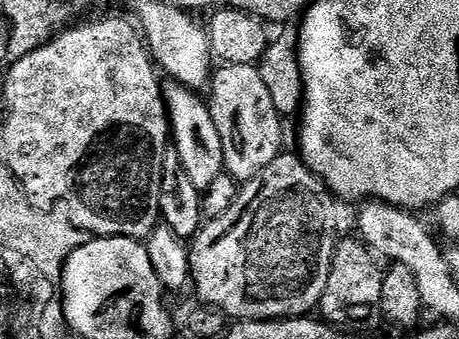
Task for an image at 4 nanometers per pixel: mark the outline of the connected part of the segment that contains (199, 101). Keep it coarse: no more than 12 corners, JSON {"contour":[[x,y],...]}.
{"contour":[[163,87],[169,135],[200,193],[224,174],[221,133],[202,94]]}

